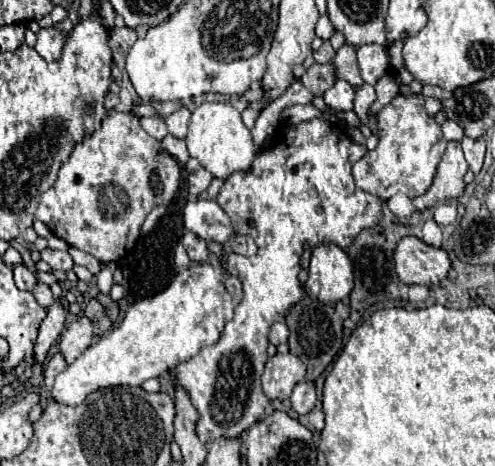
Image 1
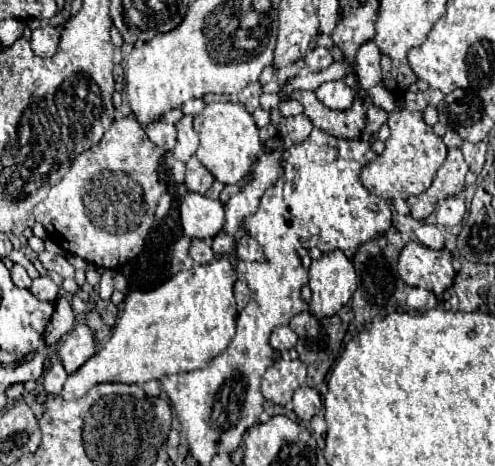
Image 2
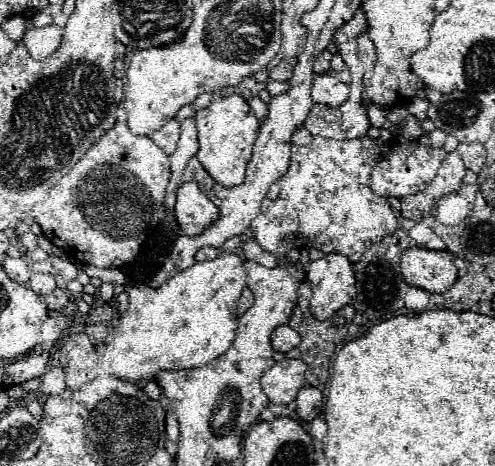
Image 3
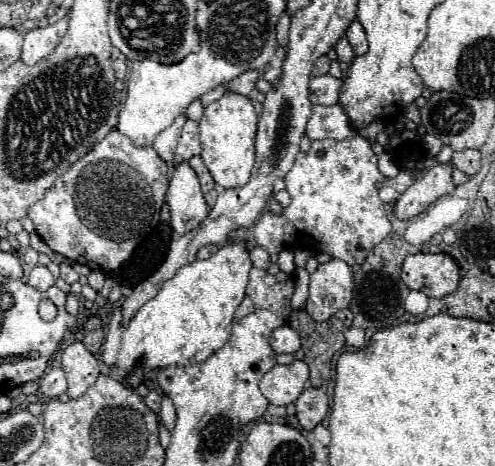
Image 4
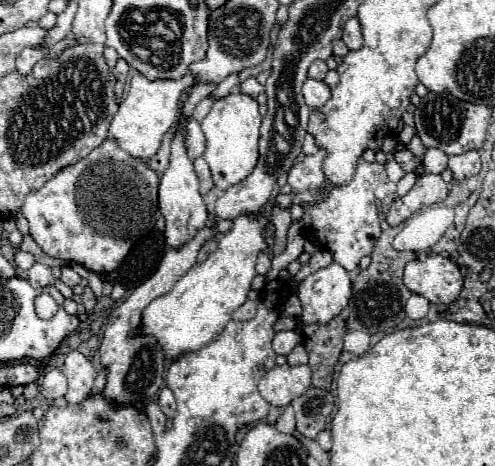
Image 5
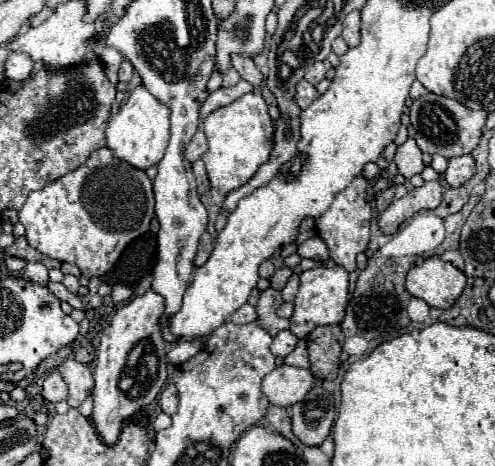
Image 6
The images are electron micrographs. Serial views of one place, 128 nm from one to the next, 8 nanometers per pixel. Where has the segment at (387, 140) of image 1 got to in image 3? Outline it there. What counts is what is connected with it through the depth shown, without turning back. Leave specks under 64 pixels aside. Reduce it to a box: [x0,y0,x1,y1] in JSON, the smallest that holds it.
[370,116,446,198]

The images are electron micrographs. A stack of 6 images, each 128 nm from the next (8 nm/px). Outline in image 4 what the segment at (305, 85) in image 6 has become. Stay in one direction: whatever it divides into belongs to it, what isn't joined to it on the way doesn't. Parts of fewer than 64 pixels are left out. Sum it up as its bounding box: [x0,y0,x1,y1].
[310,74,342,104]

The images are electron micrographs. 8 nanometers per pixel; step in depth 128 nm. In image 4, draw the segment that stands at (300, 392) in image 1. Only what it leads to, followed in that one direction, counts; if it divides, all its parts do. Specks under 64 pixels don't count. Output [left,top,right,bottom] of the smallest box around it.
[296,386,328,430]

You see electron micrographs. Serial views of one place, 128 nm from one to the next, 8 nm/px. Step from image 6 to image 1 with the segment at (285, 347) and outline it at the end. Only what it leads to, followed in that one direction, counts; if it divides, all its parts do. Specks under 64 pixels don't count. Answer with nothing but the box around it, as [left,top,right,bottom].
[270,322,288,346]

